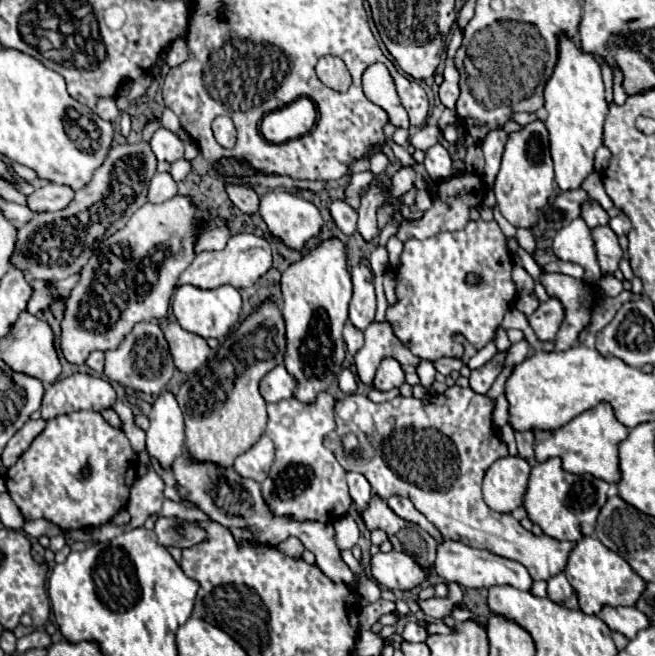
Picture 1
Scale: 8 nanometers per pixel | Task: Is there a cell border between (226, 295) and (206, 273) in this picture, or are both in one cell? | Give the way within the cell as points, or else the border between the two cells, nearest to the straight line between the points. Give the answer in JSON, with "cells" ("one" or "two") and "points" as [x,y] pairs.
{"cells":"two","points":[[177,287],[191,285],[196,286],[197,288],[212,290],[215,288],[220,288],[224,285],[229,285],[233,286],[233,288],[240,289]]}

